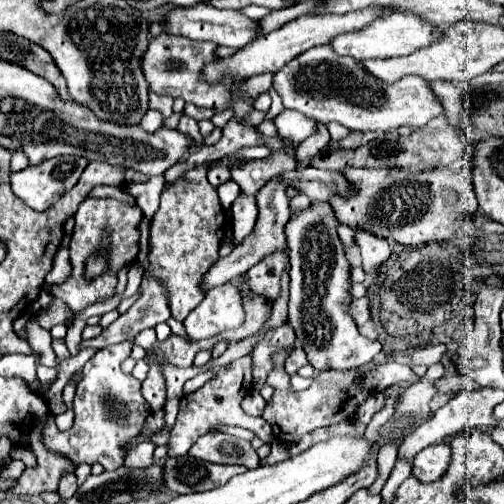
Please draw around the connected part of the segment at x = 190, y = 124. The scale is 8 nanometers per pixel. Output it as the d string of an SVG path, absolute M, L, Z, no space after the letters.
M181 117L181 121L179 121L179 125L177 125L177 129L181 131L185 131L185 133L189 133L195 141L197 141L197 147L201 147L203 145L203 135L201 135L201 131L199 131L199 123L193 119L193 117Z

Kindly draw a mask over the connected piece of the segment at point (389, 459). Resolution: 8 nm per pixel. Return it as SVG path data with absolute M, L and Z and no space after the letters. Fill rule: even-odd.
M387 445L387 447L377 455L377 463L379 463L379 477L377 477L375 483L369 487L369 493L373 493L373 495L379 495L381 489L383 489L383 485L387 483L387 479L389 479L393 467L395 467L395 463L397 463L397 447L391 445L391 449L389 449L389 445Z

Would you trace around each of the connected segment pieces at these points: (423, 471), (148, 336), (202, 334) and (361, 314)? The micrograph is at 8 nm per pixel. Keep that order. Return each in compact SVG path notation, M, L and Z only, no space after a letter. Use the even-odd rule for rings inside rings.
M447 443L431 445L415 455L413 477L417 477L419 481L425 481L425 483L435 481L447 471L449 461L451 461L451 447Z
M145 329L145 331L141 331L141 333L135 337L135 343L141 345L143 349L151 349L151 347L157 343L157 339L155 339L155 329Z
M225 283L217 289L211 289L205 299L185 317L183 325L193 339L209 339L221 331L237 329L245 319L241 303L237 287Z
M363 297L363 299L353 299L351 315L353 315L353 319L355 319L355 323L358 327L361 327L365 321L369 321L369 319L371 319L369 299L367 299L367 297Z

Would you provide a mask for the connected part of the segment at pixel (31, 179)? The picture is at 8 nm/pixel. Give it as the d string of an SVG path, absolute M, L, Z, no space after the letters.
M67 155L67 157L53 157L53 159L47 159L45 163L39 163L37 167L29 165L25 167L23 171L17 171L11 175L11 187L13 187L13 193L25 201L31 209L35 211L45 211L49 209L53 203L57 203L57 199L61 195L65 195L81 177L81 173L85 171L85 167L89 165L89 161L85 157L73 157L73 155Z

